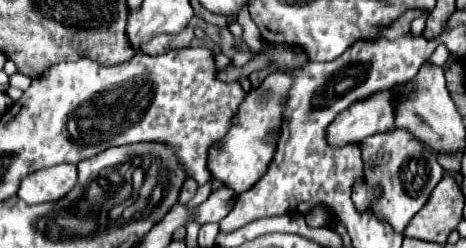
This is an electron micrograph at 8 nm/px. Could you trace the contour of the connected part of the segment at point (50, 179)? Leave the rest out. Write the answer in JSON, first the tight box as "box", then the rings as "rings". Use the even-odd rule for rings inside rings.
{"box":[18,164,78,204],"rings":[[[60,164],[52,170],[38,170],[20,184],[18,196],[28,204],[56,202],[64,198],[78,182],[78,170],[72,164]]]}

